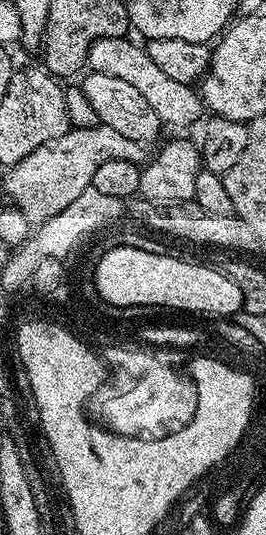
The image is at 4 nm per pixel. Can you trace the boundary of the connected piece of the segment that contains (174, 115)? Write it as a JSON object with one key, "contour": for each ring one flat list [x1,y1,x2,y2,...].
{"contour":[[126,35,119,38,101,38,93,42,86,62,90,72,113,75,116,79,125,79,125,83,137,87,137,91,145,95,145,103,149,103,149,107,157,111,164,126,191,125,195,120,198,122,205,113,200,90,185,83,177,83,177,79,169,79,169,75,165,75,165,71,161,71,161,67,157,67,157,63,149,59,146,48,142,44,134,45,130,39]]}

